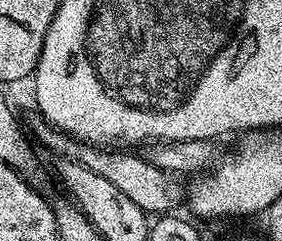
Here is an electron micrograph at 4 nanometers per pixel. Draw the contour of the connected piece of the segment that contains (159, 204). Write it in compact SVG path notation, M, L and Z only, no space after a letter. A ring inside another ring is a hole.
M40 121L36 127L35 140L37 139L52 152L60 155L65 160L78 160L82 166L90 171L109 179L128 199L136 203L148 215L162 215L171 212L180 199L180 189L172 181L174 180L165 170L155 167L147 158L132 155L130 151L120 152L114 149L103 149L97 146L85 145L81 141L67 135L67 133L50 125L46 121Z

